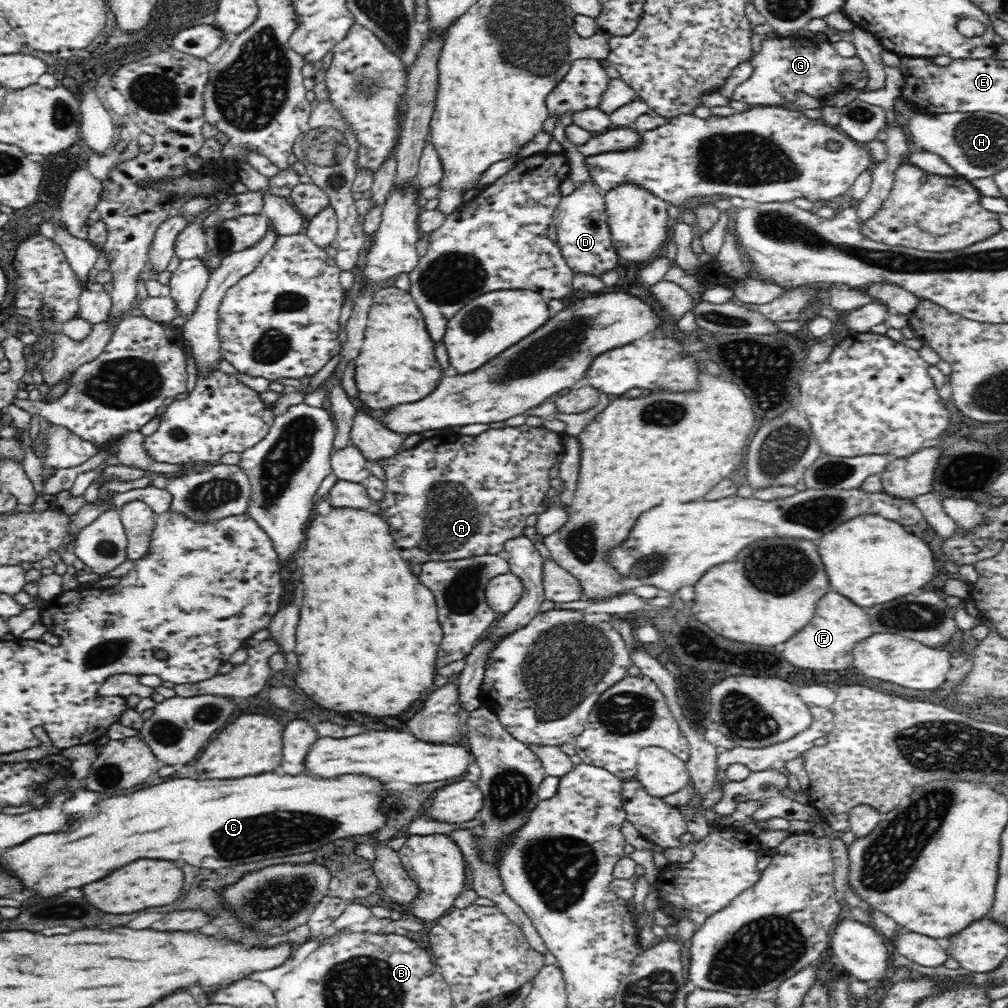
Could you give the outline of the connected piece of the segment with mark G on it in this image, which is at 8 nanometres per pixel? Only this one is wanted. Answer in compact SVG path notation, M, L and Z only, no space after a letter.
M797 33L790 37L763 40L760 52L753 56L751 62L753 73L736 88L732 99L752 106L782 105L792 107L796 100L795 92L797 90L803 90L820 100L825 98L827 94L842 92L848 88L841 81L842 71L850 69L864 72L865 70L860 57L844 58L834 50L832 43L828 40L805 41Z

